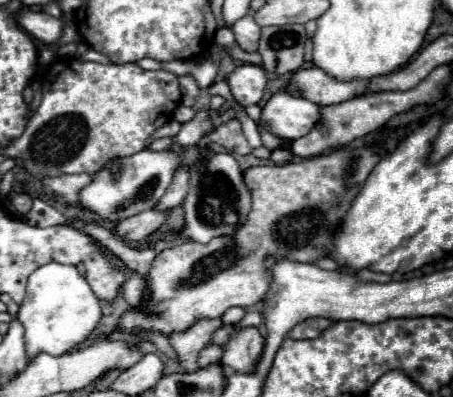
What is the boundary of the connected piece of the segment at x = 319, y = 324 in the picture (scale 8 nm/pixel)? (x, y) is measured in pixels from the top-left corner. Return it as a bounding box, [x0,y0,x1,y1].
[288,317,332,339]

